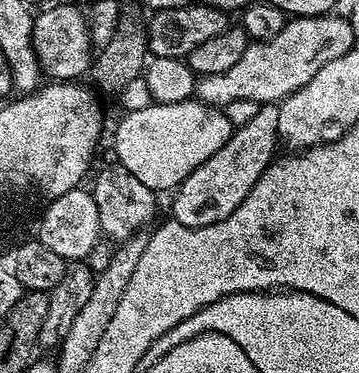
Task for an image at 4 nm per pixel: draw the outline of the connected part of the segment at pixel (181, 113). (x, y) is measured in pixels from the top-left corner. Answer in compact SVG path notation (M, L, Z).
M194 97L181 103L154 101L150 105L151 107L138 107L135 111L128 112L119 121L118 128L114 131L114 151L118 154L117 162L124 169L128 169L132 177L137 177L143 185L148 185L148 189L156 193L162 193L162 191L170 193L182 184L184 177L188 177L192 169L196 169L196 165L204 165L204 161L208 161L208 157L216 153L216 149L224 146L236 128L230 123L222 109Z

